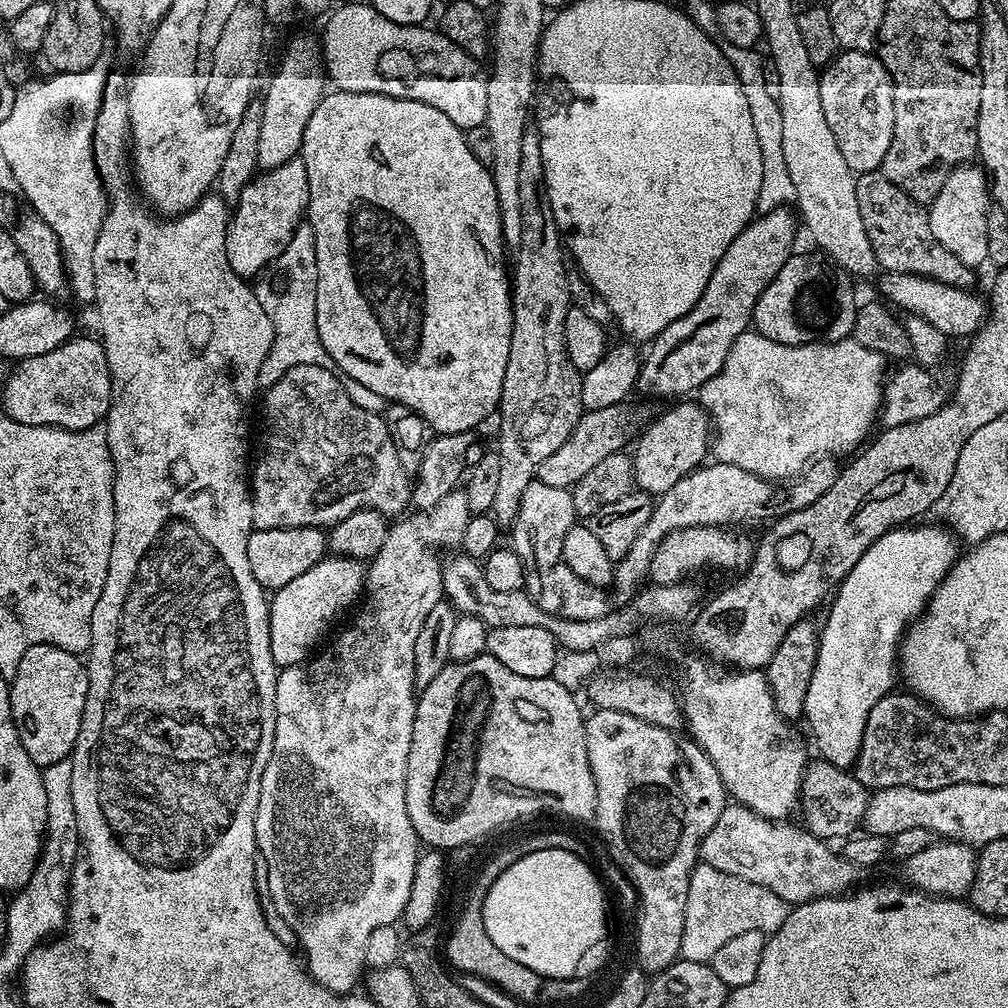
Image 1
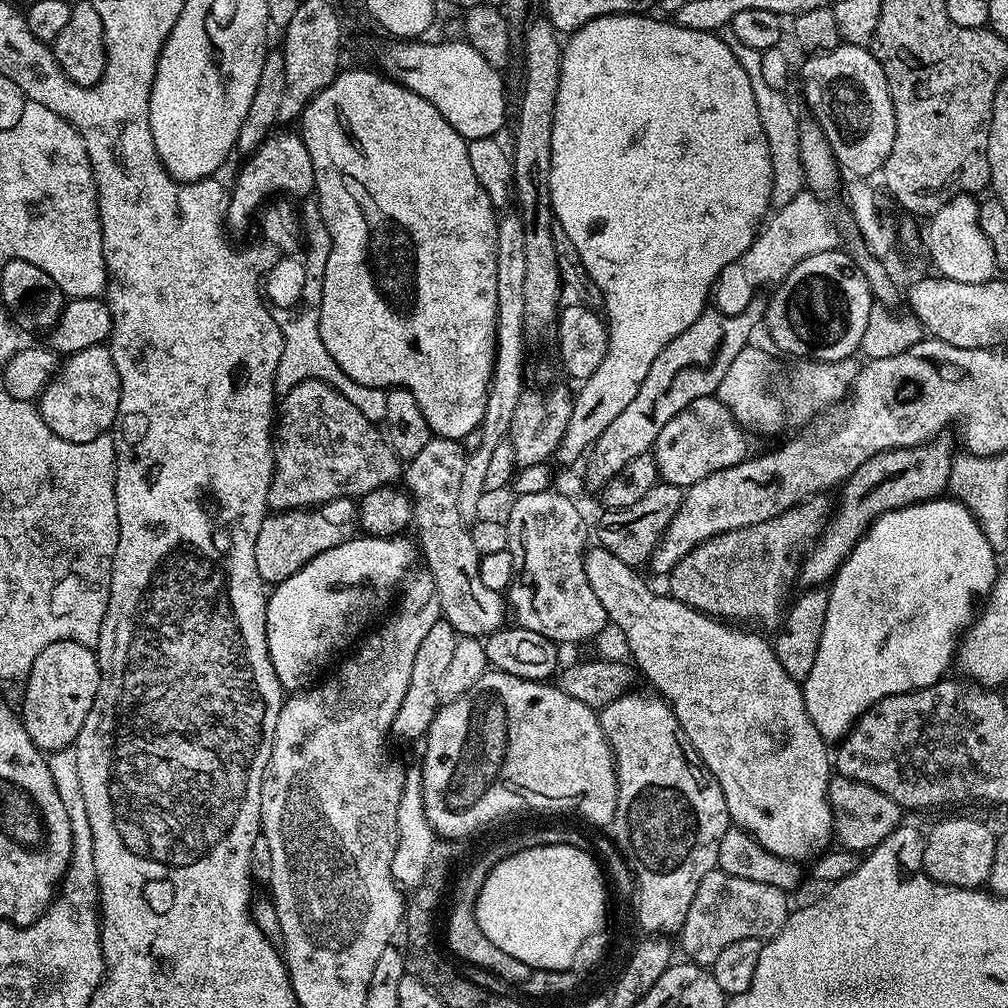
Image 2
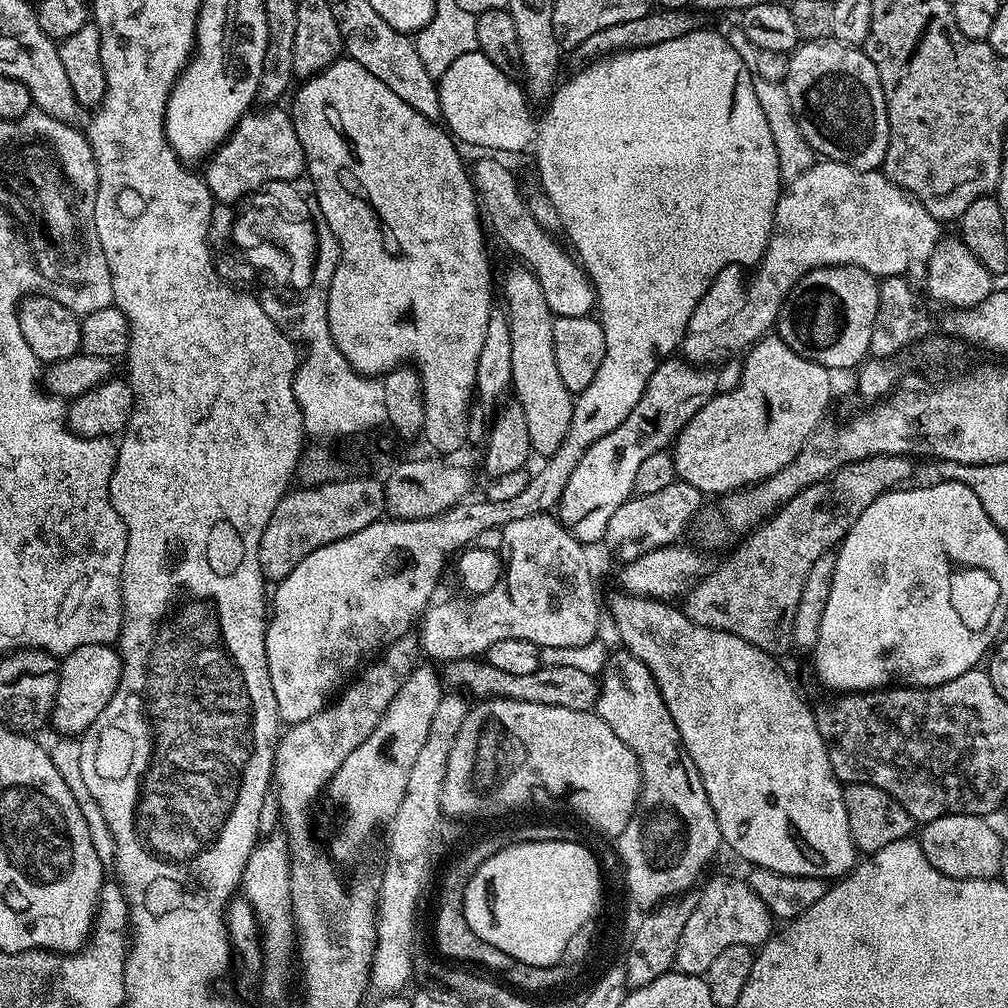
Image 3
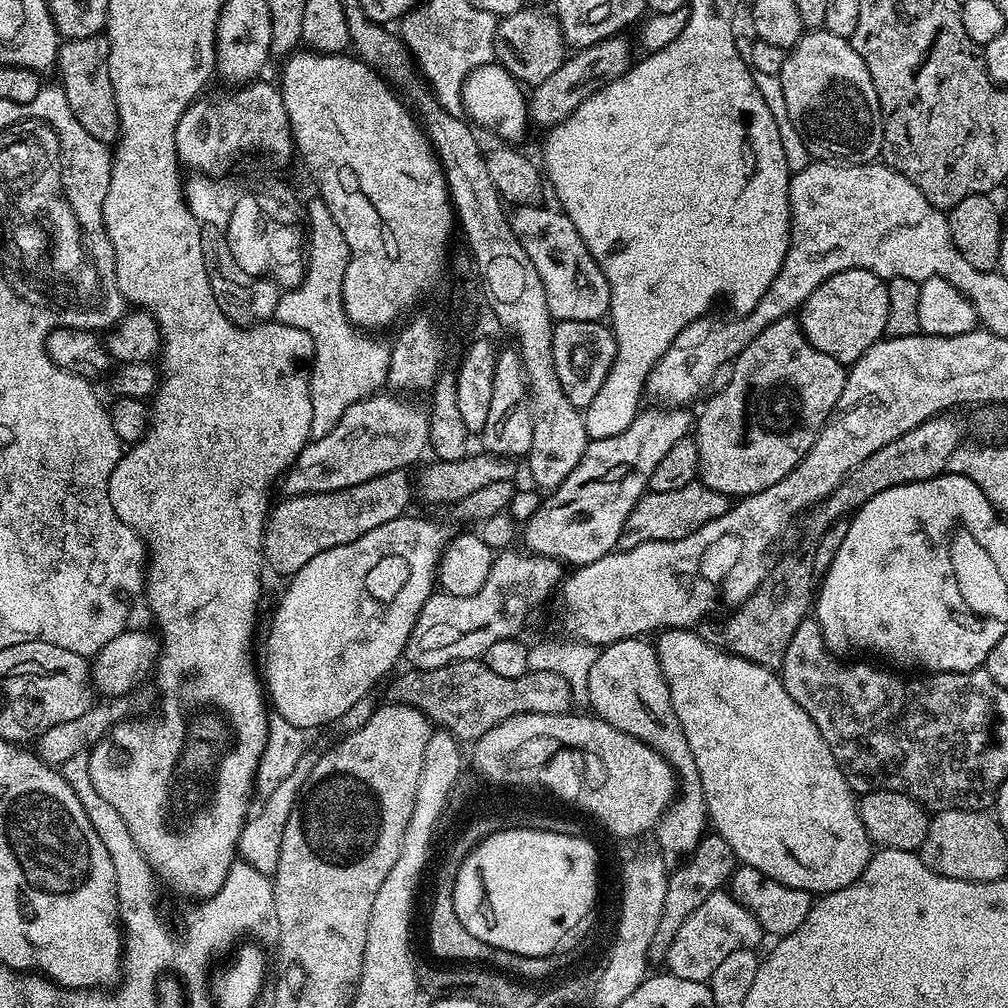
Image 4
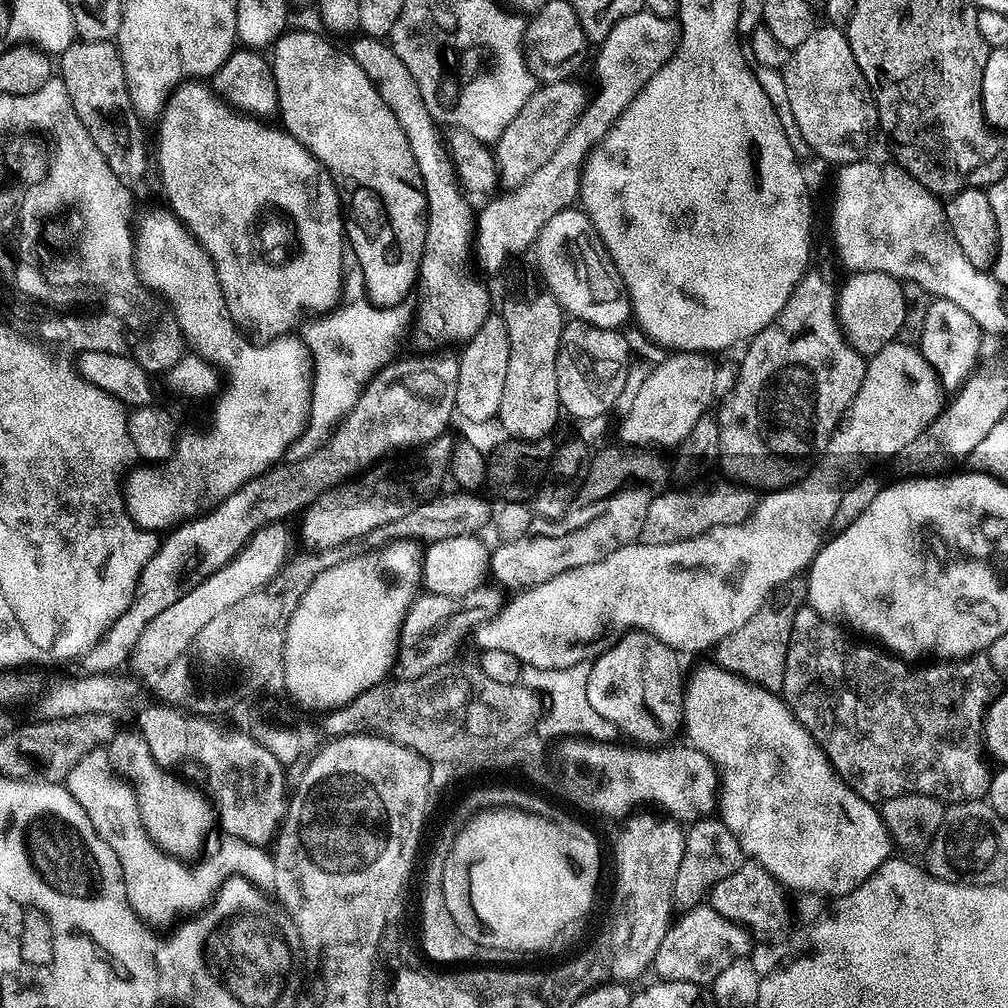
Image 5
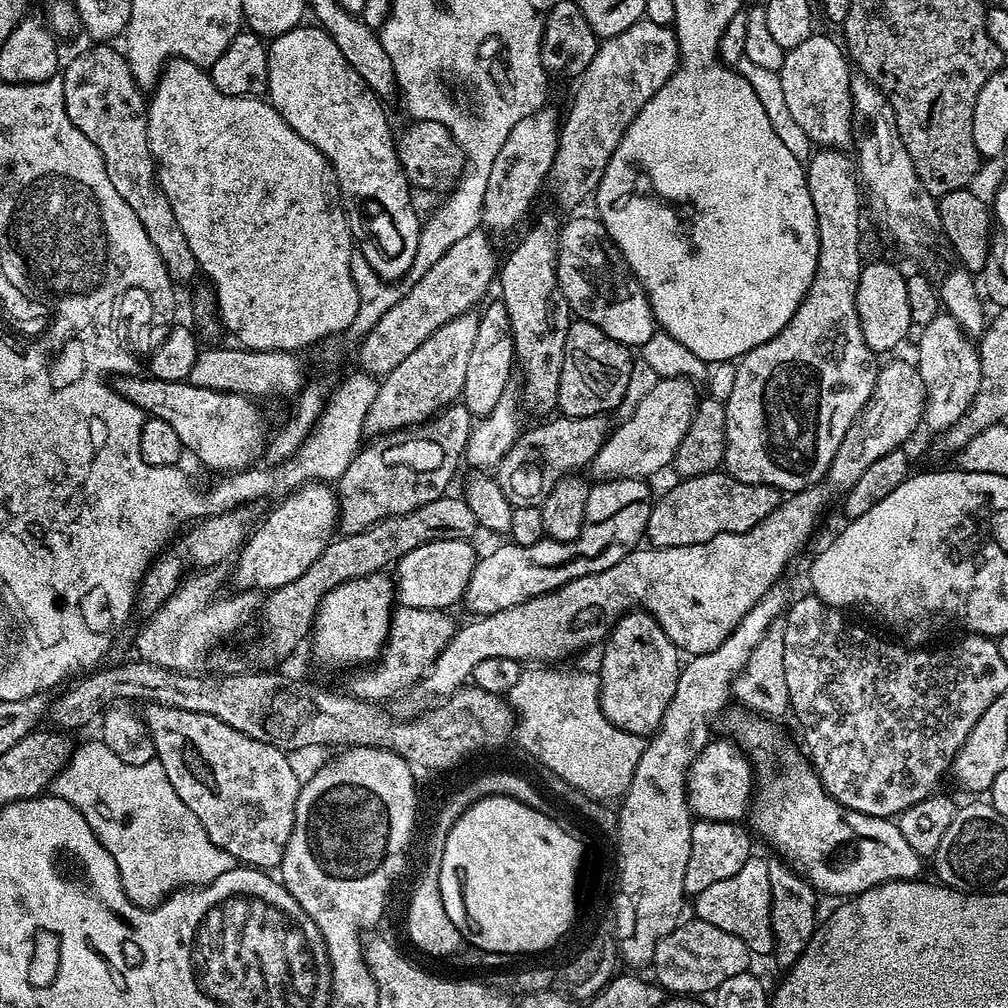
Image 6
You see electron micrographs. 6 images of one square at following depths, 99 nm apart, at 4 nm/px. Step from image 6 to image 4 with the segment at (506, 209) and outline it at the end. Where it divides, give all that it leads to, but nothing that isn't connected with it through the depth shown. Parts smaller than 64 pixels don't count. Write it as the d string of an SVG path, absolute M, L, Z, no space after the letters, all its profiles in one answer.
M624 34L608 36L594 46L573 51L562 62L562 66L558 66L558 70L554 70L554 74L546 78L546 82L535 85L527 97L531 123L541 124L541 129L544 130L561 124L582 101L614 82L623 72L627 72L634 62L634 55L632 56L632 44L626 37Z

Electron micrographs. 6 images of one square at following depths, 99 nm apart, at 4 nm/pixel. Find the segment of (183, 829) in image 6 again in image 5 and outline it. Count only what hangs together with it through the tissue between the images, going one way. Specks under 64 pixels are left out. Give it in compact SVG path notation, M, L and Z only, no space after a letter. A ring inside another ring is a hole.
M103 747L93 750L87 759L70 770L66 787L78 806L86 810L90 822L94 822L94 830L98 830L110 850L118 854L118 862L122 862L126 898L137 918L156 930L171 929L179 916L184 918L207 908L216 899L220 887L236 876L236 868L256 868L256 864L248 864L248 860L252 860L252 856L260 860L260 853L264 850L262 847L259 852L252 852L252 844L229 836L223 841L225 844L221 852L214 853L210 860L197 868L188 868L192 866L168 855L148 837L142 826L136 793L112 771L112 764ZM232 852L236 852L236 856L232 856ZM244 856L248 856L248 860L244 860Z

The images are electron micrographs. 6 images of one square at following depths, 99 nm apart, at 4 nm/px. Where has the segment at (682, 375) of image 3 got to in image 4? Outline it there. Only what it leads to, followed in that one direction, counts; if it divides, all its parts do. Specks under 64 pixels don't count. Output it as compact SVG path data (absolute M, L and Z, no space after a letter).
M641 410L636 413L634 422L622 430L622 434L614 434L614 438L602 438L589 443L587 450L582 454L582 462L566 474L566 482L551 489L543 497L541 506L529 520L522 524L522 544L534 556L548 556L568 566L579 566L598 562L606 554L617 551L616 543L622 534L622 526L634 510L640 497L648 492L650 474L654 474L658 462L670 454L674 442L678 442L690 432L690 416L684 410L656 410L660 412L647 412Z

